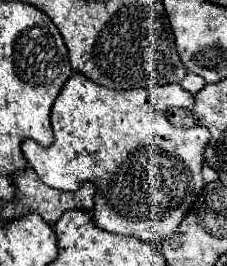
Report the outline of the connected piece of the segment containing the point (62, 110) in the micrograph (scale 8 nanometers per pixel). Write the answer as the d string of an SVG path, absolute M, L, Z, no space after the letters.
M75 72L61 88L55 104L53 104L53 112L51 112L51 118L53 118L53 132L55 132L55 142L51 146L41 146L37 144L35 140L31 138L25 138L23 144L21 144L21 150L25 154L25 160L27 164L37 172L37 176L51 188L57 188L57 190L77 190L83 186L83 182L93 182L95 184L95 208L93 208L93 218L95 218L95 224L101 228L101 230L107 230L107 232L115 232L115 234L125 234L125 236L137 236L145 242L151 242L153 246L161 246L161 240L167 238L171 232L177 230L185 210L189 210L197 198L197 194L203 190L205 182L201 178L201 168L203 168L203 152L205 152L205 144L209 140L209 130L203 128L203 126L193 126L193 128L177 128L173 126L169 120L167 120L167 108L171 106L193 106L195 104L195 98L191 96L191 92L183 90L181 84L165 84L165 86L159 86L159 88L133 88L133 90L111 90L111 88L105 88L105 86L97 86L95 82L91 82L89 78L85 78L83 74Z

